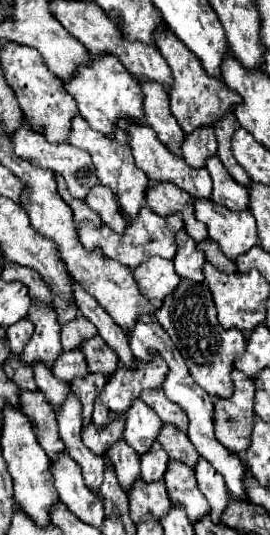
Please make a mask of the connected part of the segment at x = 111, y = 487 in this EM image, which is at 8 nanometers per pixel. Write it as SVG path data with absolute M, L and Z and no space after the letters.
M103 455L103 459L105 459L105 473L103 473L103 483L101 483L101 497L105 499L105 501L111 501L111 505L113 505L113 509L117 511L117 513L121 513L121 515L125 515L129 509L127 509L127 495L125 495L125 491L121 489L121 485L119 485L119 481L115 479L115 471L113 471L113 467L111 467L111 461Z

